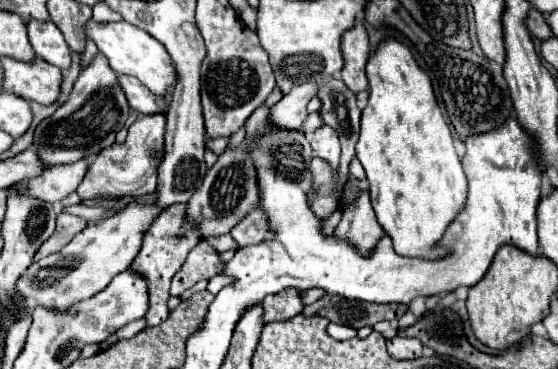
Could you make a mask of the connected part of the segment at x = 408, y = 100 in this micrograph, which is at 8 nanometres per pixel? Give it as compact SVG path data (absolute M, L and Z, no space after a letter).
M396 40L382 42L366 64L370 98L368 108L362 112L362 130L356 144L356 156L370 182L370 200L378 222L386 236L390 236L396 254L408 258L438 260L446 258L450 250L442 246L446 228L462 212L466 204L466 176L454 150L450 126L446 124L442 110L436 102L428 74L416 64L412 52Z

